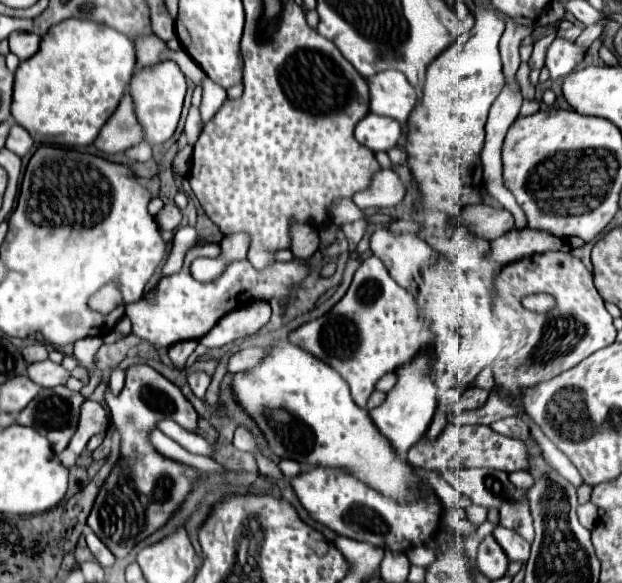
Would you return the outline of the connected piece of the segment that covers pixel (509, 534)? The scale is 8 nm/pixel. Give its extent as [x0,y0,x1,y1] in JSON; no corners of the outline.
[494,526,530,564]

